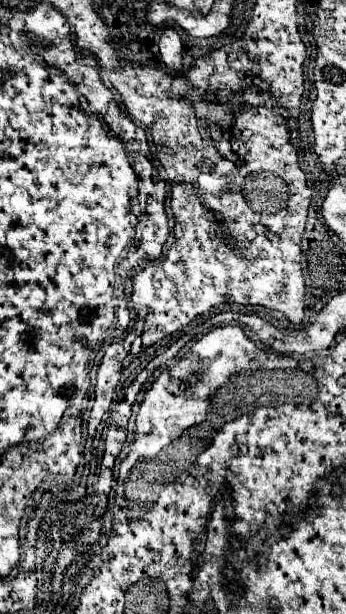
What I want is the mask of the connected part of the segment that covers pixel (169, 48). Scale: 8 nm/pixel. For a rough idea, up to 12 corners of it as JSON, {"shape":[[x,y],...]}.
{"shape":[[171,28],[159,38],[161,60],[173,70],[181,68],[179,34]]}

